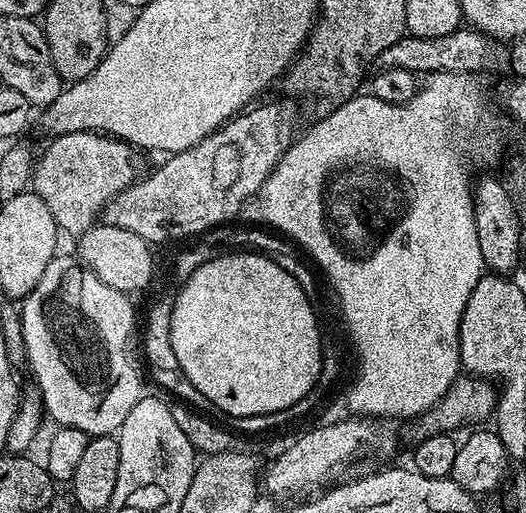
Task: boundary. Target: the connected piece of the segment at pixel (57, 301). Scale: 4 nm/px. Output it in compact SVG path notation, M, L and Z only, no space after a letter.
M56 254L49 262L49 266L45 266L45 274L41 274L41 282L37 282L37 286L33 286L33 290L28 296L24 296L21 301L21 307L18 309L21 330L24 331L25 354L27 355L26 367L31 370L31 376L35 379L34 387L37 389L39 396L43 400L43 408L48 417L51 416L56 421L56 425L64 428L76 428L77 430L85 430L87 437L93 436L110 436L118 433L119 427L125 422L129 410L133 410L133 406L137 406L137 402L142 400L145 395L143 389L143 380L139 377L139 368L135 365L135 360L131 357L131 331L136 331L137 320L135 324L135 308L131 305L132 297L128 293L121 290L113 290L113 286L105 286L105 282L101 282L101 278L97 278L83 264L80 264L74 255L63 256Z

